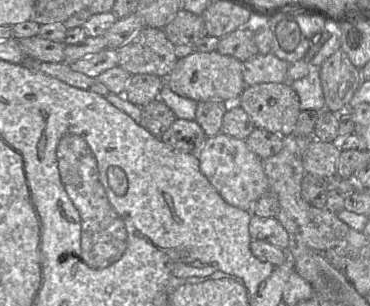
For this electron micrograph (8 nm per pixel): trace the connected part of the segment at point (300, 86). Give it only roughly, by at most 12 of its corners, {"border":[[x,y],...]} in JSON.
{"border":[[318,66],[289,84],[301,111],[326,109]]}

